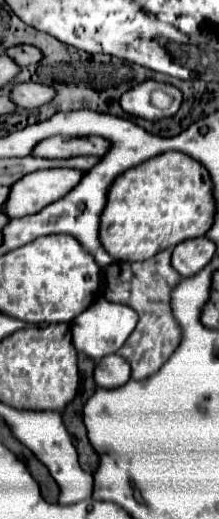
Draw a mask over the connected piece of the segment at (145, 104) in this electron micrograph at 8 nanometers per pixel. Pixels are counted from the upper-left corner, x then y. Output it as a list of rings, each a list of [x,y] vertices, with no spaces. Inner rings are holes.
[[[159,81],[139,83],[139,85],[135,85],[135,89],[129,89],[121,97],[121,107],[123,107],[125,113],[129,113],[133,117],[149,119],[149,121],[159,121],[159,119],[165,119],[165,117],[175,115],[177,109],[179,109],[179,105],[181,105],[181,93],[179,93],[179,89],[175,89],[171,85],[165,85],[165,83],[159,83]],[[157,89],[165,91],[167,95],[171,95],[173,103],[167,109],[159,109],[159,107],[153,105],[151,95]]]

